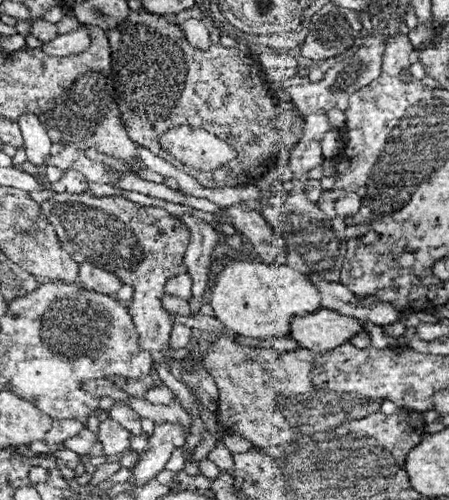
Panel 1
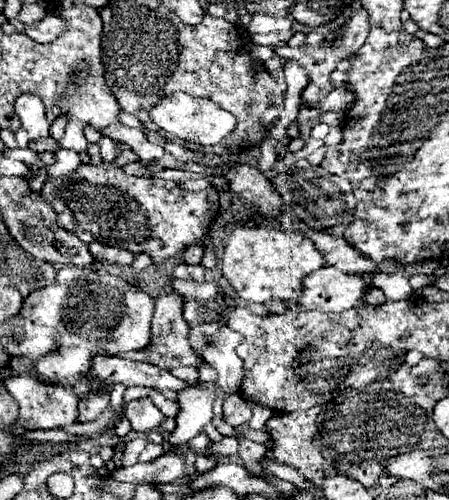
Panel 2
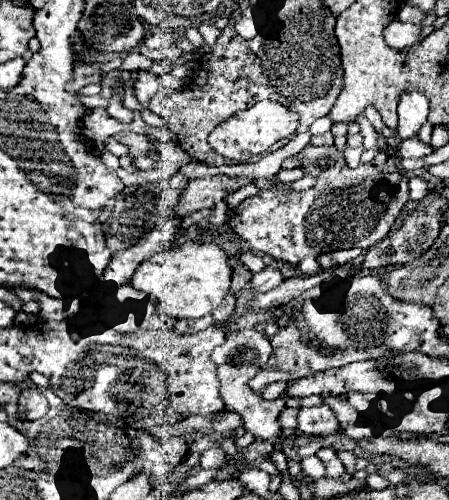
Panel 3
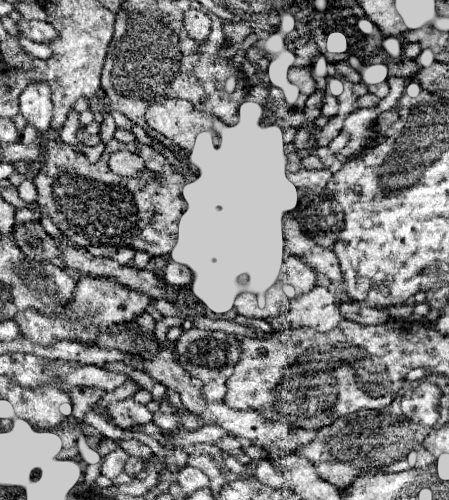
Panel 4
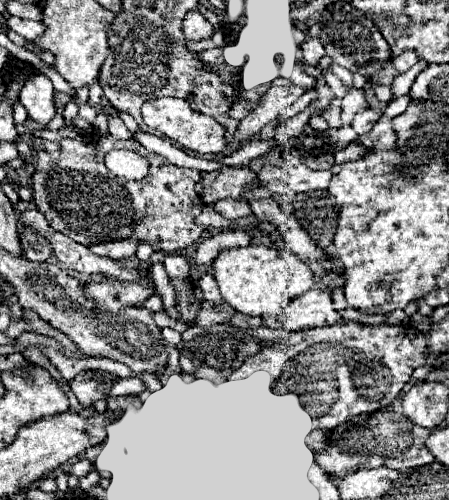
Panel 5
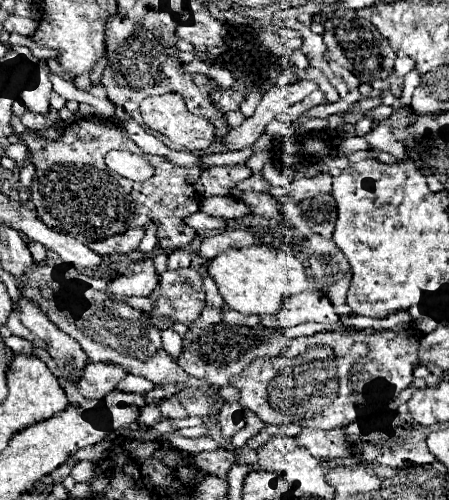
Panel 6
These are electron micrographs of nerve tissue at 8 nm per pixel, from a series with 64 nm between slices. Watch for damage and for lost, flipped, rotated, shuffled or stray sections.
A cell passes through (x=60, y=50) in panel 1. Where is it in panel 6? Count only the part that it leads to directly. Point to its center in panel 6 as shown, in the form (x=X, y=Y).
(x=18, y=25)

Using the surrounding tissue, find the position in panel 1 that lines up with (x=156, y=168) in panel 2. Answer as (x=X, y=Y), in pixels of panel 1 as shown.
(x=151, y=192)

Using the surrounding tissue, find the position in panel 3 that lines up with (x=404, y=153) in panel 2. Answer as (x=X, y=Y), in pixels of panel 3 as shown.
(x=41, y=178)

